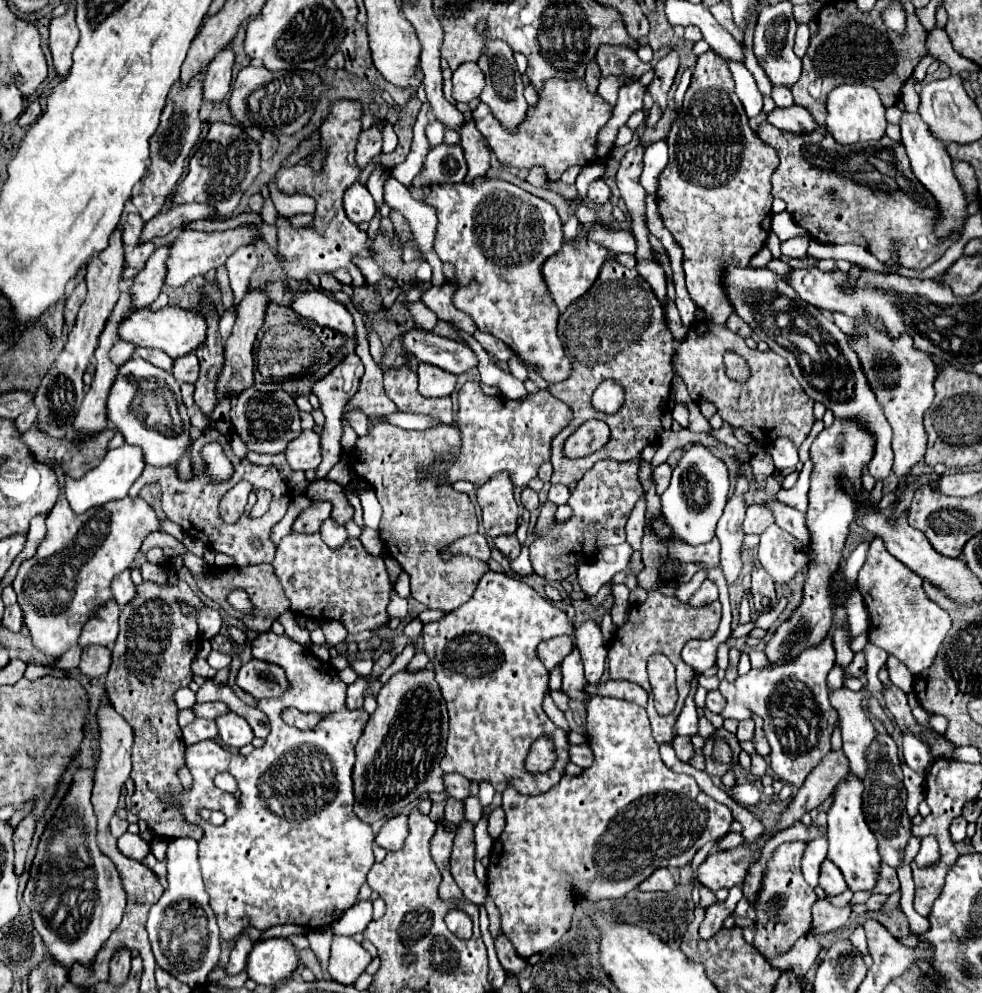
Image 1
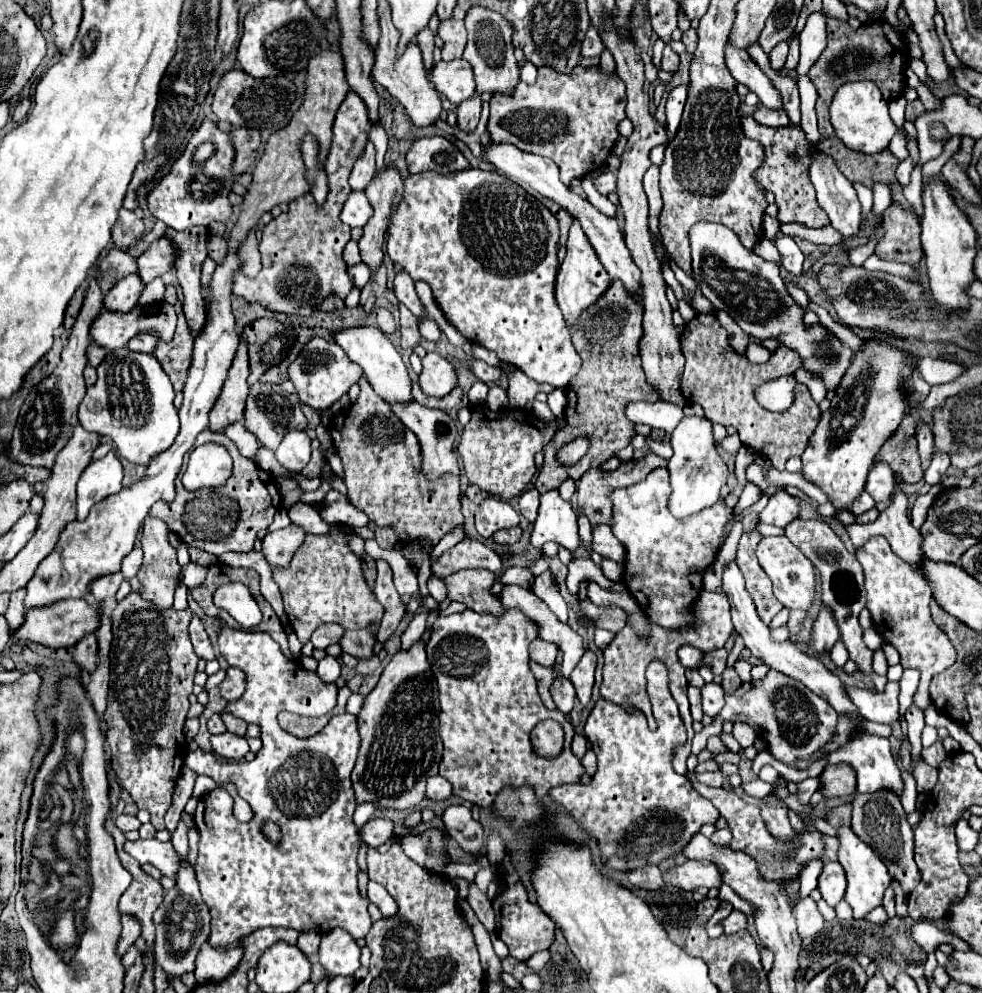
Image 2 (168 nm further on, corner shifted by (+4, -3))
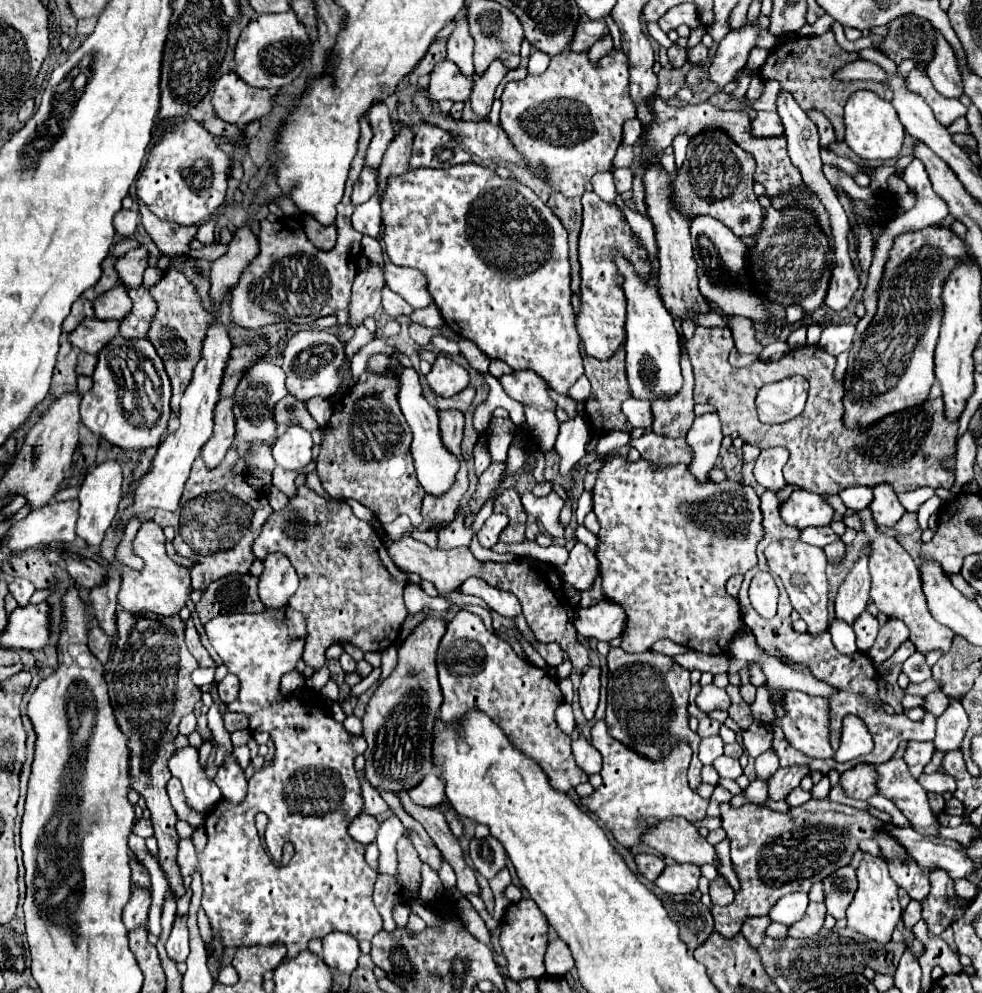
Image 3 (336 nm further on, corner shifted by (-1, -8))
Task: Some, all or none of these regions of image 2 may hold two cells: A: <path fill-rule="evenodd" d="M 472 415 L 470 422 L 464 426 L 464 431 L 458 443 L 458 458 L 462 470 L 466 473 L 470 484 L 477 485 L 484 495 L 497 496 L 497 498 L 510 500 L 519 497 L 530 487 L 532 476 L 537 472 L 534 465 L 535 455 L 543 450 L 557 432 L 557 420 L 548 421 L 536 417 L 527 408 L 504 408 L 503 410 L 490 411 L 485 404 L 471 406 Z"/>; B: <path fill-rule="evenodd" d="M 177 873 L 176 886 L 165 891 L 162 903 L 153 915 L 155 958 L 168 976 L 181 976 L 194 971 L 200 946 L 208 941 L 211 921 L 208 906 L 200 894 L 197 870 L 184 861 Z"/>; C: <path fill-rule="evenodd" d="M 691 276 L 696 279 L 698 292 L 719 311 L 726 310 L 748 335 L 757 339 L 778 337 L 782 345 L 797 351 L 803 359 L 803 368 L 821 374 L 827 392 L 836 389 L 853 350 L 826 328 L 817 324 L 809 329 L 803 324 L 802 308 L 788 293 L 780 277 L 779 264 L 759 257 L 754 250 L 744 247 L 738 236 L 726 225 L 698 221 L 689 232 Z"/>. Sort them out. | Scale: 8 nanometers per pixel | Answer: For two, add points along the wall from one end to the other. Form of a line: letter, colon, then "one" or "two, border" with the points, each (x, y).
A: one
B: one
C: one

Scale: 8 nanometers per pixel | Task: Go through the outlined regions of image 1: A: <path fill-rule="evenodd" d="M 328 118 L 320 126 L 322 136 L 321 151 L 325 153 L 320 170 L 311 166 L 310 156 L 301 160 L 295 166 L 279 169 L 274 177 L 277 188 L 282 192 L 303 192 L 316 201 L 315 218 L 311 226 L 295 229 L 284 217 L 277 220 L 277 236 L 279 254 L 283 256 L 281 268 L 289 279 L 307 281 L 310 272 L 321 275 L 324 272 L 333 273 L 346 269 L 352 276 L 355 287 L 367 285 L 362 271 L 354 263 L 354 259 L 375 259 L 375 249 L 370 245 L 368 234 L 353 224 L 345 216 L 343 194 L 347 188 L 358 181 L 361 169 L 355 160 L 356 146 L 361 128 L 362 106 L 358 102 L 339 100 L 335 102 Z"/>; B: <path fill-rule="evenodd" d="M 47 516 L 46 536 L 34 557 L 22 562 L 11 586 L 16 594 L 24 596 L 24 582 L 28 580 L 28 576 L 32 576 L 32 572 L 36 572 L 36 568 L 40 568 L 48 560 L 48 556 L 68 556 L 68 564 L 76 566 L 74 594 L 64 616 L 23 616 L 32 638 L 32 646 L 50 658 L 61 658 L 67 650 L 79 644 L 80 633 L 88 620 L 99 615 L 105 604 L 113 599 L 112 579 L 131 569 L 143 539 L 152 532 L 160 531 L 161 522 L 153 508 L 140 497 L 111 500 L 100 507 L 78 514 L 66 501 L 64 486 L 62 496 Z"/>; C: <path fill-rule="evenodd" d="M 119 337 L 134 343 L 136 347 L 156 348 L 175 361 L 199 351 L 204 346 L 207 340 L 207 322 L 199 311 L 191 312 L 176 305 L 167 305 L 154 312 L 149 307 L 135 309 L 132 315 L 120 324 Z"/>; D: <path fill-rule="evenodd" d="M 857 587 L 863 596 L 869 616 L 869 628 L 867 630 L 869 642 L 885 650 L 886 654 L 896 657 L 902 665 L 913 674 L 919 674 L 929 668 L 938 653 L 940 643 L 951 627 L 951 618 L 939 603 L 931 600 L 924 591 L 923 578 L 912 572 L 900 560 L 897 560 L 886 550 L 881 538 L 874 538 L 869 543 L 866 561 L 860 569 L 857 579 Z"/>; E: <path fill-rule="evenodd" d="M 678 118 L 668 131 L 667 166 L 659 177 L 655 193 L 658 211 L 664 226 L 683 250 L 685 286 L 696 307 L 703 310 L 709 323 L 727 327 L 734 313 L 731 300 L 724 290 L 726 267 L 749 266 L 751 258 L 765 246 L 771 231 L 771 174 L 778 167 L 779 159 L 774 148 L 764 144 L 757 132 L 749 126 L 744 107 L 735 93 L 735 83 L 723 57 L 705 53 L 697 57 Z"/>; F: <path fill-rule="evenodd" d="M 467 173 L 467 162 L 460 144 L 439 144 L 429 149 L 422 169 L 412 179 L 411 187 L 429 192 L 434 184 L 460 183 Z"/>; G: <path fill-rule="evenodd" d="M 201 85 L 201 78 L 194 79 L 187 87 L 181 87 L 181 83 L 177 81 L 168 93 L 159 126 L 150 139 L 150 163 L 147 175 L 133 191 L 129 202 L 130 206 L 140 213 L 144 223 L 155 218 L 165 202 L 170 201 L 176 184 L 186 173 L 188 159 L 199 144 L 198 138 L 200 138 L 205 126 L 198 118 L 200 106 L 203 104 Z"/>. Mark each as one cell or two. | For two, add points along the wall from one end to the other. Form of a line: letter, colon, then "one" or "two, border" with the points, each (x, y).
A: one
B: one
C: one
D: one
E: one
F: one
G: one

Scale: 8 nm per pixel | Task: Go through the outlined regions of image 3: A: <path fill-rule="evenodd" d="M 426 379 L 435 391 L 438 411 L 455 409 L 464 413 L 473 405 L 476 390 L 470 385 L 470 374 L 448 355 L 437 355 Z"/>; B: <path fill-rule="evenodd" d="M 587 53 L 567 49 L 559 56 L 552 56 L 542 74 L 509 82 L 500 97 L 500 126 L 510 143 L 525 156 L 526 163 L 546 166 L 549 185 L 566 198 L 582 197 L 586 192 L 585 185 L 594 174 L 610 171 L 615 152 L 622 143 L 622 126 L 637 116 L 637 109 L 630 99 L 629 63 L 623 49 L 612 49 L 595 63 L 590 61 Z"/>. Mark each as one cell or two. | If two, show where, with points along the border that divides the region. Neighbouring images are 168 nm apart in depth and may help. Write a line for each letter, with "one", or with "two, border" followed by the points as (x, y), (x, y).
A: two, border (469, 385), (450, 397), (436, 396)
B: one

